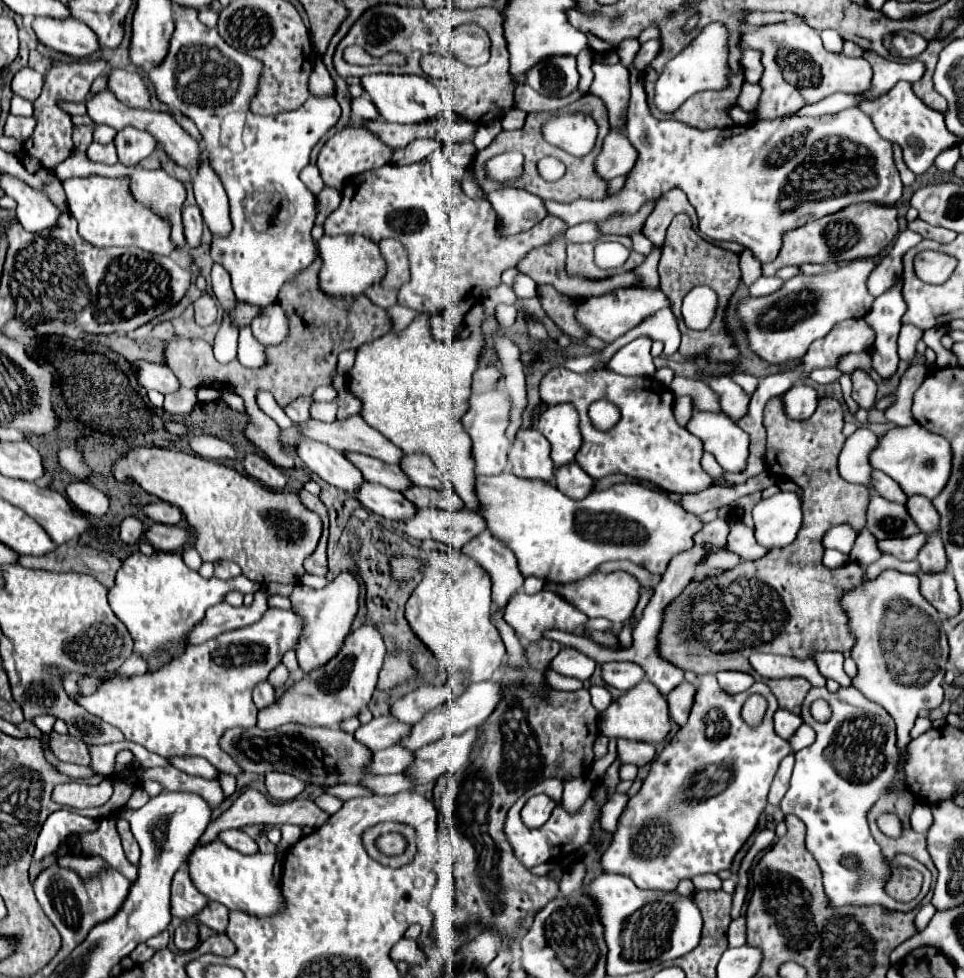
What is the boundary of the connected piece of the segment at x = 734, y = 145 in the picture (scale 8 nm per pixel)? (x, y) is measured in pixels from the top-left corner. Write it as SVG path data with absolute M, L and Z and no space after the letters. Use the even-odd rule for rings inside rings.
M637 40L621 42L617 48L623 66L631 74L631 102L627 112L627 138L639 152L639 158L633 170L627 174L625 186L609 198L603 200L577 200L571 204L561 202L545 202L549 214L565 220L569 226L581 222L605 222L615 214L635 214L647 202L657 202L671 188L679 188L687 194L689 202L695 206L699 216L699 230L715 240L733 240L749 248L761 262L773 262L781 250L783 234L795 230L807 222L819 220L827 214L839 212L843 206L851 202L883 202L885 206L893 206L901 198L901 178L893 164L891 142L883 140L871 118L863 114L859 108L847 108L833 116L821 118L799 118L785 116L775 120L757 120L755 124L743 124L731 128L731 136L727 138L727 130L697 130L691 126L683 126L679 136L675 138L675 120L657 120L649 112L647 94L643 86L643 72L633 66L633 58L639 52ZM839 140L839 144L829 146L827 142Z

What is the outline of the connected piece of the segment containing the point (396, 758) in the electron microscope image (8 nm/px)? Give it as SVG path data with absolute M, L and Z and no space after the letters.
M391 746L387 750L379 750L373 754L373 762L369 766L371 774L397 774L407 770L413 764L413 750L403 746Z

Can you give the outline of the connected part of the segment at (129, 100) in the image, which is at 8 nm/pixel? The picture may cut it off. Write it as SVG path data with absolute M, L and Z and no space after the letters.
M133 68L111 70L109 90L131 108L151 108L151 92L139 72Z

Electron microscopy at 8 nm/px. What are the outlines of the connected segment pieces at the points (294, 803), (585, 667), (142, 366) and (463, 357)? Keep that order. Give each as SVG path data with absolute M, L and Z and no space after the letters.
M247 788L247 790L233 802L233 806L231 806L227 812L223 812L217 820L213 820L213 822L207 826L205 834L199 838L197 844L199 844L199 846L201 846L201 844L209 844L209 842L213 842L213 840L217 838L217 834L219 834L221 830L227 830L227 828L243 828L243 826L247 826L247 824L273 824L273 826L297 824L297 826L321 828L327 820L329 820L329 814L323 812L313 800L299 800L299 798L295 798L295 800L291 800L291 802L281 802L281 804L277 804L277 802L267 800L267 798L265 798L263 794L259 794L257 790Z
M563 646L561 652L553 658L551 662L551 668L563 676L573 676L573 678L579 678L579 680L587 680L593 670L595 670L595 660L589 658L587 654L575 650L575 648L569 648L569 646Z
M135 362L135 376L143 388L157 390L161 394L173 394L181 388L177 376L161 364L151 364L151 362Z
M479 302L479 304L475 304L475 306L469 310L469 320L473 320L473 322L471 322L471 336L465 338L465 340L451 340L451 342L437 342L437 340L433 340L431 334L429 334L427 318L429 318L427 314L421 314L421 316L419 316L409 328L405 328L399 336L385 334L385 336L381 336L379 340L373 340L373 342L363 344L363 346L357 350L355 366L353 366L351 372L349 372L349 388L351 388L351 392L355 392L355 396L361 398L361 402L363 402L363 420L365 420L369 426L373 426L375 430L379 430L385 438L389 438L389 440L391 440L395 446L399 446L405 454L425 454L425 456L429 456L431 462L435 464L435 468L441 472L441 476L443 476L445 480L449 480L449 482L455 486L457 494L459 494L461 500L465 502L465 508L471 510L471 512L477 512L481 504L479 504L479 498L477 498L477 492L475 492L475 460L473 460L473 454L471 454L471 444L473 444L473 442L471 442L469 434L463 430L461 418L463 418L463 414L467 412L467 402L469 402L469 396L471 396L473 372L479 368L479 356L481 356L481 350L483 350L483 344L485 344L485 334L483 334L483 330L481 330L481 324L485 322L485 308L483 308L483 304Z

